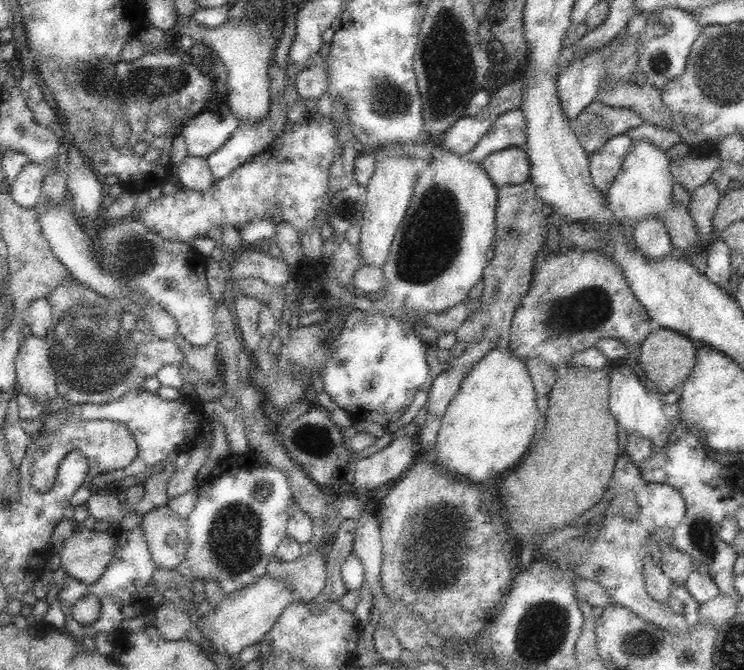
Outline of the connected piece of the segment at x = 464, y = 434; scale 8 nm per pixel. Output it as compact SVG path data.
M508 349L491 350L467 372L456 396L450 401L436 436L434 459L445 473L468 478L474 484L501 477L520 462L534 439L536 422L540 418L536 398L526 363Z

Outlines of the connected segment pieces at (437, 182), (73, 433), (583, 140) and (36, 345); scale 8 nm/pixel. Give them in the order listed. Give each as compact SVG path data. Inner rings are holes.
M437 152L432 164L429 164L422 169L421 175L414 185L406 214L404 215L403 221L399 224L398 230L395 232L390 247L390 254L388 254L387 261L383 266L385 285L383 288L384 299L380 301L381 309L375 309L371 311L371 313L374 314L374 312L381 311L382 314L406 315L407 313L419 311L444 312L466 300L470 289L482 278L485 266L487 265L486 252L488 252L488 248L493 245L496 204L498 200L497 189L494 182L490 180L490 177L481 169L481 166L471 163L466 157L460 158L450 152Z
M68 420L54 426L50 434L45 434L45 428L41 428L38 437L31 437L26 452L32 453L32 476L31 485L37 491L46 491L52 488L56 480L57 470L64 464L64 458L72 450L81 450L86 455L89 470L82 486L72 496L70 505L79 507L87 503L91 496L92 478L96 474L120 473L129 468L137 458L137 442L134 435L127 429L124 423L114 420Z
M596 98L569 125L585 152L590 155L604 148L610 138L626 134L630 128L643 123L638 113L628 108L605 106Z
M33 334L23 338L15 360L15 377L22 394L38 399L50 411L49 404L57 394L55 370L50 362L50 347L44 338Z

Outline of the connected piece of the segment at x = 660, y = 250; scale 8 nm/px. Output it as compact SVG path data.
M656 214L638 220L637 224L630 228L630 232L634 246L646 258L662 258L675 251L665 224Z

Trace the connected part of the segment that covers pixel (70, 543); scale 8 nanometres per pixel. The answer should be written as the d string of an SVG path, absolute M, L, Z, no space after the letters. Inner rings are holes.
M76 525L76 530L63 544L60 552L60 563L64 570L76 580L85 585L96 582L104 571L107 570L114 558L117 550L117 536L115 531L110 532L104 527L100 532Z

